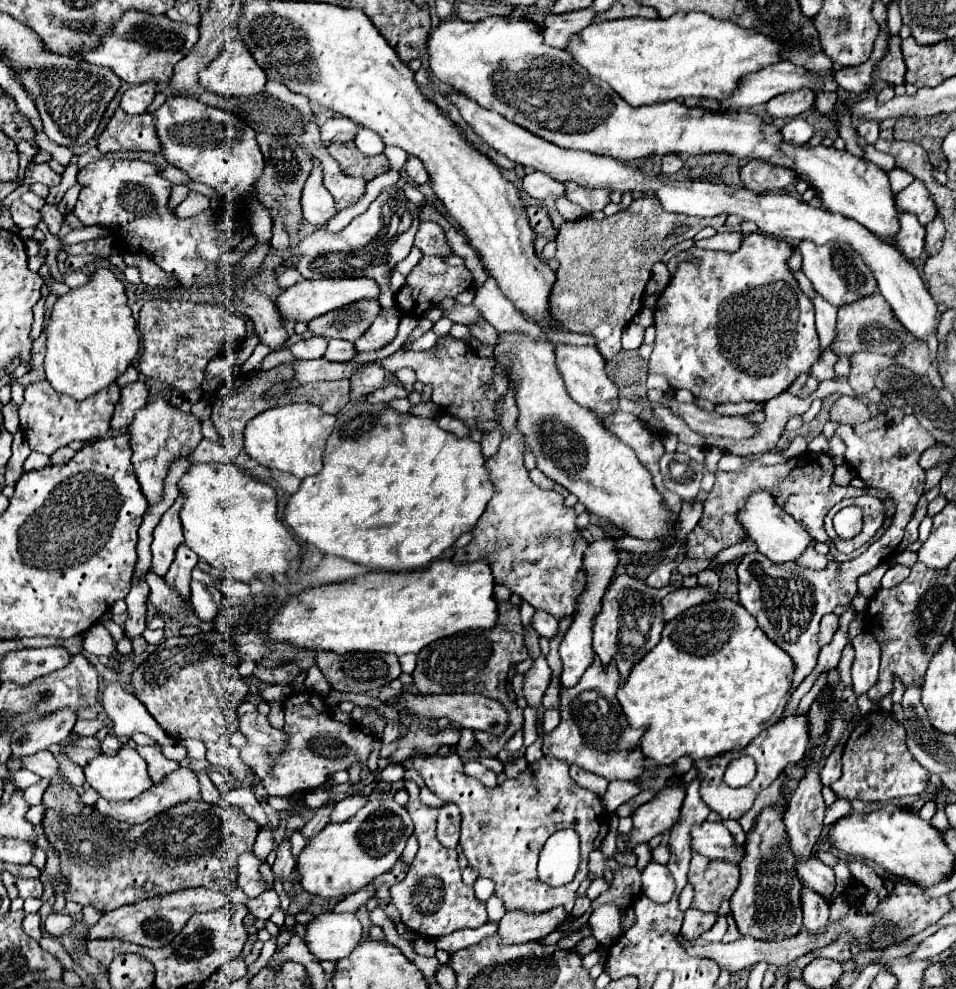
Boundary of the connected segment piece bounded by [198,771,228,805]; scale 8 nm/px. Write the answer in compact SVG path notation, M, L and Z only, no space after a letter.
M198 771L198 777L200 777L200 785L202 785L202 799L206 803L212 803L212 805L228 805L222 799L222 793L214 787L214 783L210 781L210 777L204 771Z

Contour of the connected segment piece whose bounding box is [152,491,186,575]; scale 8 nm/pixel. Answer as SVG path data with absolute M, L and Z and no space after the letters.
M180 491L174 505L162 515L160 523L154 529L154 541L152 541L152 569L158 575L166 575L168 567L174 561L176 547L184 541L182 537L182 523L178 513L182 511L182 501L186 501L186 493Z

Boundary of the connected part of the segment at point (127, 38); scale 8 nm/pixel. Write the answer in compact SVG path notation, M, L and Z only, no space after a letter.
M126 11L124 17L116 23L116 29L110 31L110 37L106 37L104 47L98 51L86 51L76 53L76 57L82 57L88 63L110 67L122 81L128 85L134 83L168 83L174 73L174 65L190 53L190 49L198 41L198 27L170 21L166 15L148 15L138 11Z

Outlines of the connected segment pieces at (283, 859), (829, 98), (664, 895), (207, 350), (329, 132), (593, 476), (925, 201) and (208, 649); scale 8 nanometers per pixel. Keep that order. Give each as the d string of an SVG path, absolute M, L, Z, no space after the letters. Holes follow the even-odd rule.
M282 843L276 849L276 861L272 865L272 873L276 879L282 879L282 877L288 877L292 869L294 869L294 859L290 855L290 843Z
M816 91L816 109L822 113L822 115L826 115L826 117L830 117L834 123L838 123L838 117L834 115L834 105L836 105L836 93L832 91L832 93L826 93L826 91Z
M650 861L642 871L642 883L644 883L644 895L650 897L652 901L666 903L672 897L674 879L666 869L666 865Z
M152 299L142 305L138 331L142 335L142 353L138 369L152 379L168 383L180 391L200 389L210 359L224 355L226 345L244 339L244 317L228 311L224 303L194 305L190 301ZM186 337L186 341L180 341Z
M332 117L332 119L328 119L328 121L320 127L322 141L332 141L332 137L334 137L336 133L342 133L342 131L356 133L356 125L354 125L354 121L346 119L346 117Z
M500 333L496 355L498 357L510 355L510 359L514 363L512 373L514 373L514 379L518 379L516 403L518 403L518 411L520 411L518 429L522 431L528 449L536 455L536 461L538 461L536 467L546 477L550 477L552 481L556 481L558 485L568 489L572 495L576 495L578 503L582 503L586 507L586 511L594 513L596 517L612 521L624 533L644 539L644 541L652 541L656 537L660 539L660 537L670 535L670 531L674 531L674 517L666 509L668 505L662 501L660 493L654 489L650 471L638 461L636 453L630 447L626 447L622 441L618 441L618 437L614 437L614 433L610 433L602 425L600 417L594 411L578 405L566 393L566 385L564 385L562 375L558 373L556 363L554 363L554 345L544 337L534 341L524 333Z
M914 179L914 183L910 183L904 191L900 191L896 195L896 207L898 207L898 211L914 213L922 225L930 223L934 219L934 215L938 213L924 181L918 181L918 179Z
M210 631L210 633L198 633L192 637L168 637L162 641L150 655L148 659L132 673L132 687L134 695L146 705L150 715L160 723L160 727L176 741L182 739L200 739L208 753L206 759L208 763L216 765L218 763L218 753L230 745L230 735L238 729L238 705L246 701L248 695L248 683L244 677L238 673L238 651L236 651L236 661L232 665L226 665L226 661L234 659L236 647L228 643L226 635L220 631Z

